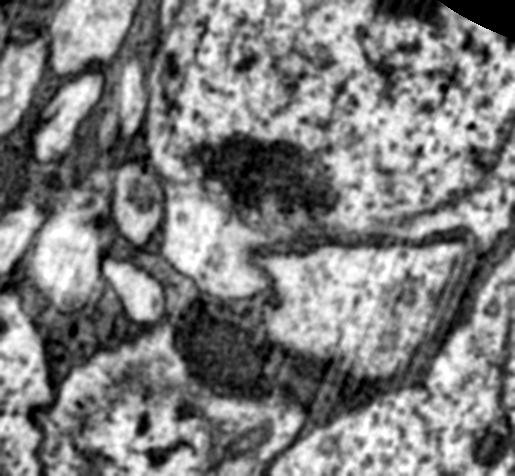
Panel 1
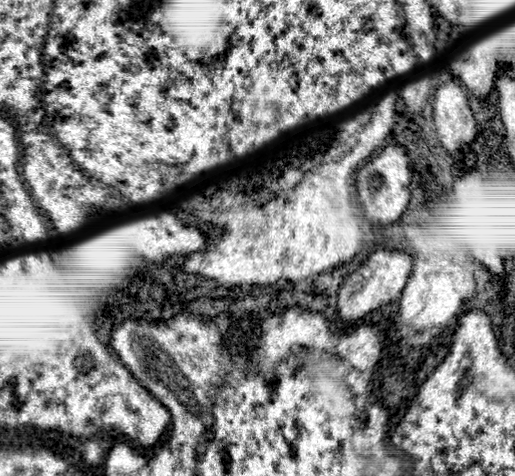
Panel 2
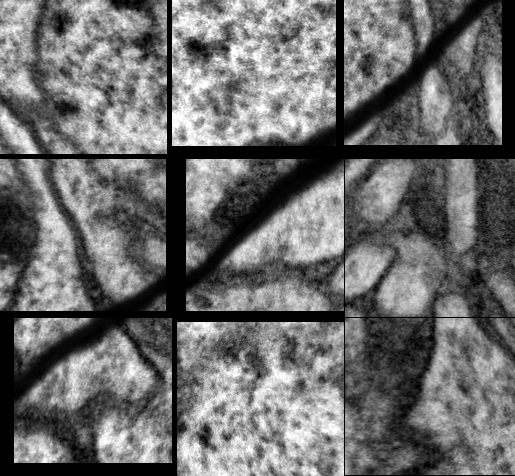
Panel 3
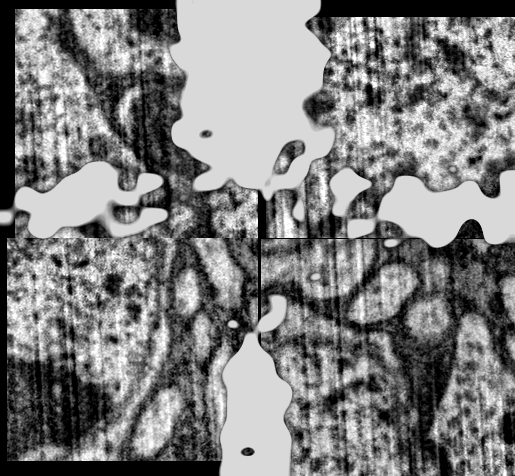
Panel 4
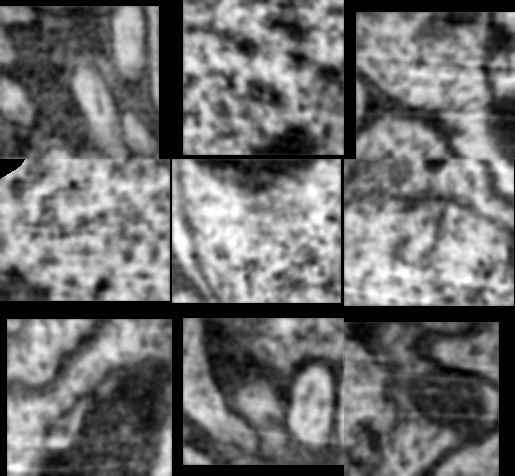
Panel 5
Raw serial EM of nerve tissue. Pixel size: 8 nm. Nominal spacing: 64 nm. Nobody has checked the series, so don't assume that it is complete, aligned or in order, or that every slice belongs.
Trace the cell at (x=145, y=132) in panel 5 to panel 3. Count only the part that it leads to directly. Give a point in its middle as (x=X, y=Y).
(x=436, y=99)

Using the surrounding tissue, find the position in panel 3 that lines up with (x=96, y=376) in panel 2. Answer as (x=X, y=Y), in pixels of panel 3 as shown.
(x=99, y=348)

